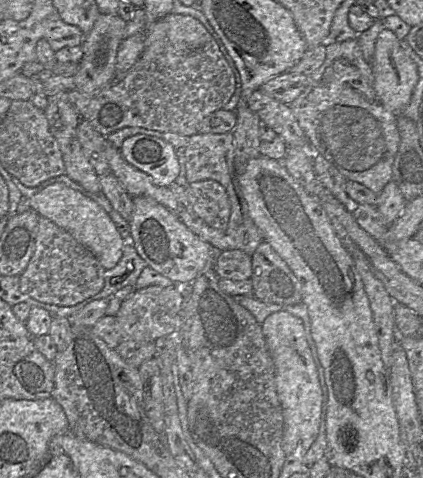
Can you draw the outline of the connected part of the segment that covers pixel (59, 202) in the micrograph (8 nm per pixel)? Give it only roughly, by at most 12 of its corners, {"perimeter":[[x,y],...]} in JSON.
{"perimeter":[[54,183],[27,206],[70,233],[105,270],[125,241],[108,214]]}

